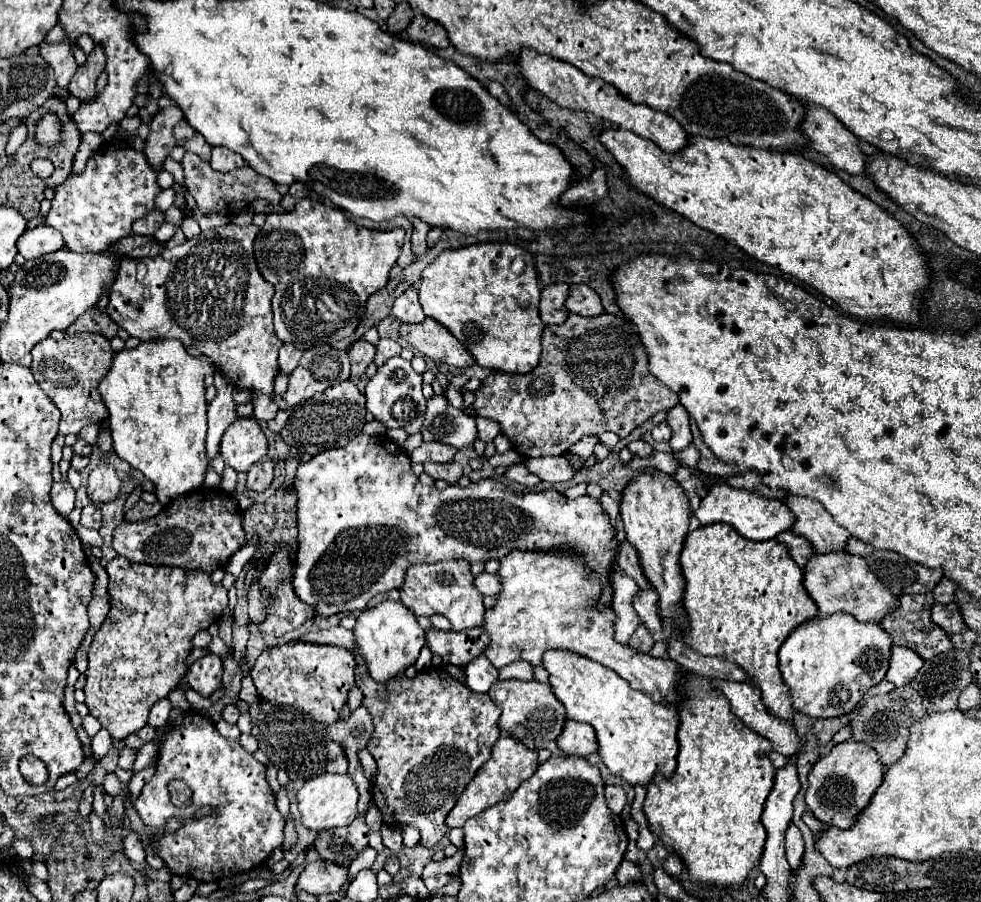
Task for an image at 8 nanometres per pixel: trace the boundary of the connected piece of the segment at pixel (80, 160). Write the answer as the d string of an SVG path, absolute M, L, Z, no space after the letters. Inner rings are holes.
M87 132L82 135L80 147L75 155L72 172L81 173L86 161L101 147L101 135L96 132Z

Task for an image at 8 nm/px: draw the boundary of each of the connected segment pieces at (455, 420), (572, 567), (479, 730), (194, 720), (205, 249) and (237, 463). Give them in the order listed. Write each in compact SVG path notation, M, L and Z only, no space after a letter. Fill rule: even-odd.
M436 395L428 401L422 437L424 441L440 441L456 449L474 447L474 443L480 439L474 417L454 409L444 395Z
M512 551L500 559L502 589L496 595L496 605L486 609L482 629L490 635L490 645L482 655L490 659L496 669L514 661L528 661L532 667L542 667L542 655L550 649L568 649L614 669L626 679L632 689L646 693L654 703L666 703L674 709L684 701L682 681L684 669L672 659L656 659L642 655L614 641L614 613L612 607L596 611L594 603L600 593L598 581L592 581L590 569L584 567L582 557L570 557L566 551Z
M430 669L418 673L414 679L396 677L388 685L376 685L372 677L362 677L356 673L356 685L364 693L364 707L372 715L374 733L368 741L368 751L376 759L378 771L372 781L372 797L376 807L382 811L384 823L392 827L412 825L420 831L420 843L424 847L436 849L446 827L446 817L456 805L464 787L472 781L476 771L492 755L492 745L496 743L500 729L498 717L500 709L490 699L488 693L472 693L466 685L454 679L446 669Z
M188 709L182 717L182 723L172 725L172 731L166 735L158 749L158 759L156 759L156 771L154 777L142 787L140 797L134 801L134 807L144 821L144 825L150 831L160 831L166 827L170 817L182 817L182 827L176 833L166 833L166 835L156 835L152 837L154 851L160 855L164 865L170 869L172 875L178 875L182 879L196 879L196 881L218 881L222 877L230 877L236 873L246 873L262 865L262 861L268 861L272 851L282 845L284 841L284 819L280 817L274 801L274 791L266 781L266 767L254 759L238 741L224 739L218 731L216 725L202 715L200 711ZM174 779L182 779L194 793L194 801L190 807L178 809L170 801L170 791L168 783ZM212 805L216 807L218 815L216 817L196 817L196 811Z
M228 223L218 229L202 231L200 235L188 239L184 245L166 249L156 257L126 257L110 293L108 315L118 327L126 329L140 341L178 339L186 347L196 347L200 353L214 361L216 369L226 375L234 387L250 389L254 393L254 417L260 421L270 421L278 413L278 407L272 403L270 395L274 377L278 375L278 349L282 347L282 341L276 337L272 325L270 301L274 287L264 281L254 259L254 239L258 231L260 227L254 223L246 227Z
M240 417L224 433L220 455L236 473L248 473L268 455L268 439L254 417Z

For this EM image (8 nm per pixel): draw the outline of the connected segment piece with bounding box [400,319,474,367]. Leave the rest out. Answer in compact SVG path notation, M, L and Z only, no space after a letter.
M426 319L420 325L404 323L404 325L400 325L400 337L406 339L426 359L454 365L454 367L474 365L474 357L438 321Z

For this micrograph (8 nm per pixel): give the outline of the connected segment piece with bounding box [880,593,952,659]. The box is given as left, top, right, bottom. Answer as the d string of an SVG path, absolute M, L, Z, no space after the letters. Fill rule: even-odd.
M922 593L922 595L902 595L900 597L900 607L890 613L888 617L884 617L880 621L880 625L884 627L884 631L888 631L888 635L892 637L894 645L902 645L908 647L912 651L916 651L922 659L932 659L938 653L946 653L948 649L952 649L950 637L932 623L930 619L930 607L934 605L934 597L932 593Z

